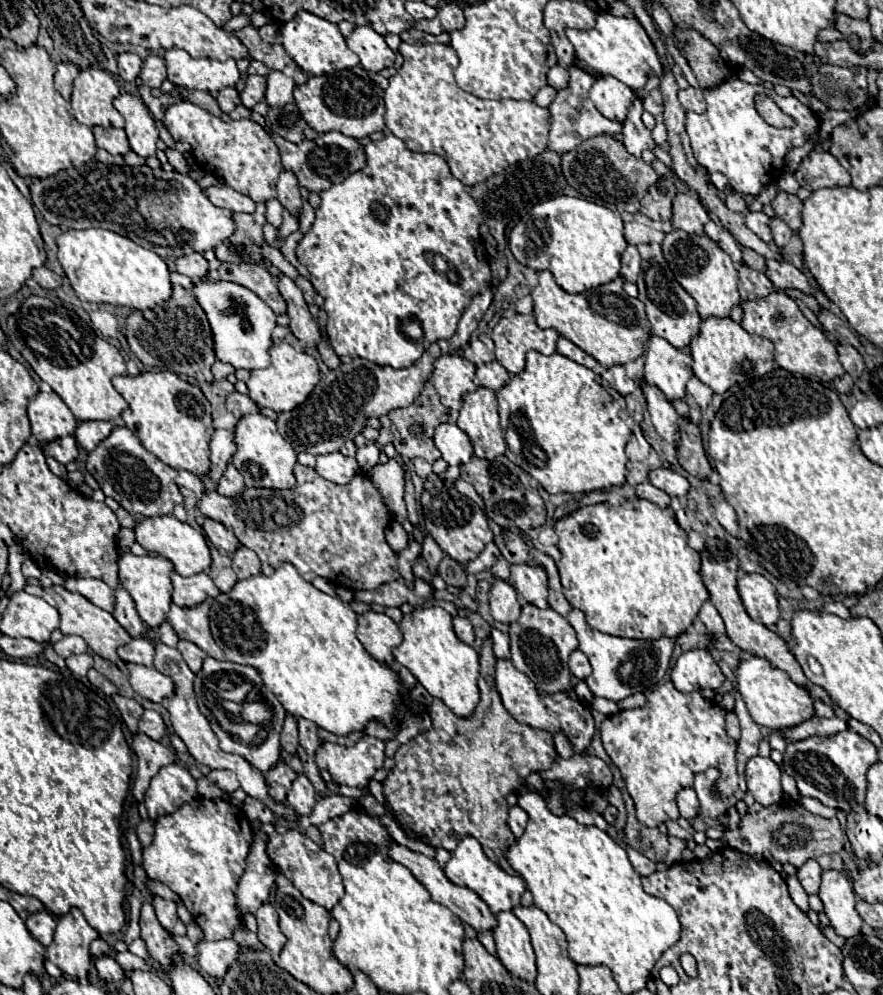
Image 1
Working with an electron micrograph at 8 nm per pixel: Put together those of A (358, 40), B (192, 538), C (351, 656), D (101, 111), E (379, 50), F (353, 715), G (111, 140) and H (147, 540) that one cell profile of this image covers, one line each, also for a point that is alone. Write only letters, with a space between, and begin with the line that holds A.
A E
B H
C F
D
G

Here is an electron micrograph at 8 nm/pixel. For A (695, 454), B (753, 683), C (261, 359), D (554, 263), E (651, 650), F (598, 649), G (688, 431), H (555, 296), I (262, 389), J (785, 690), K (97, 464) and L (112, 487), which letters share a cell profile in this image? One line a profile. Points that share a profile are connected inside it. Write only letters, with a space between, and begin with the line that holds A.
A G
B J
C
D
E F
H
I
K L

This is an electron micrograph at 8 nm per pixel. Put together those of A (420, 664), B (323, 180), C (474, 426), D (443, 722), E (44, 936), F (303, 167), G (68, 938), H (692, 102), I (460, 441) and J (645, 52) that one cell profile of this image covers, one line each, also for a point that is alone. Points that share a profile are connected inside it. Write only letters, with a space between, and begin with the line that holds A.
A
B F
C
D
E
G
H
I
J

